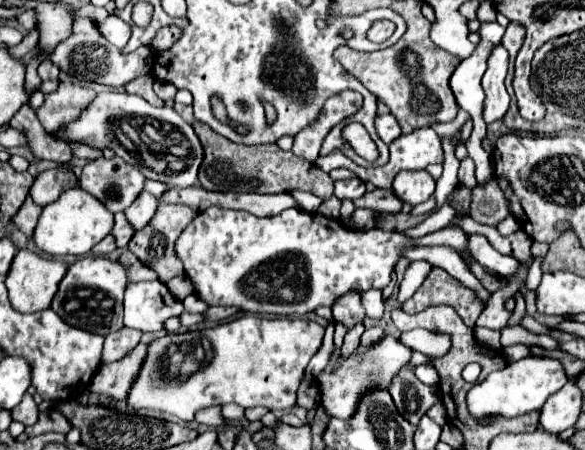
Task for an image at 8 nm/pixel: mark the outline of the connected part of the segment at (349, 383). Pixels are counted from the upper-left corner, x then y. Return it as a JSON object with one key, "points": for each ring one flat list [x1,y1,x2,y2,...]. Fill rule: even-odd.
{"points":[[386,335,378,345,374,345,368,351,356,349,350,355,350,359,346,359,336,371,332,371,338,355,340,355,340,349,334,349,334,355,332,355,328,369,318,377,318,387,320,387,320,393,322,393,322,407,328,411,328,415,346,419,346,417,350,417,350,413,354,413,354,409,358,405,358,397,362,397,362,393,376,389,376,387,388,389,390,377,394,377,394,373,398,373,398,369,408,363,410,349,404,347,396,337]]}

